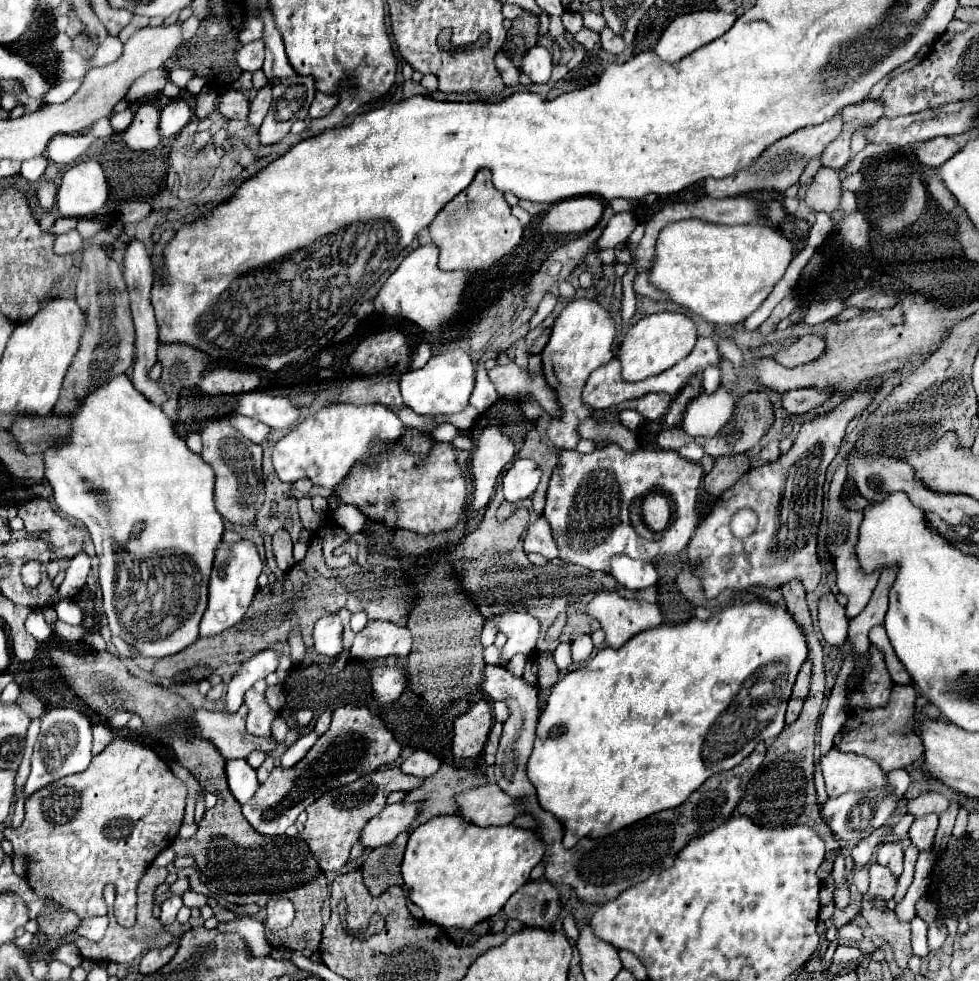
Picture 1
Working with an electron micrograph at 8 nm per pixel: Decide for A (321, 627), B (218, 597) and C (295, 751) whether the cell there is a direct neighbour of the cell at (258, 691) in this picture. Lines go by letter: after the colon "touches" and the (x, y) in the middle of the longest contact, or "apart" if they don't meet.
A: apart
B: apart
C: apart

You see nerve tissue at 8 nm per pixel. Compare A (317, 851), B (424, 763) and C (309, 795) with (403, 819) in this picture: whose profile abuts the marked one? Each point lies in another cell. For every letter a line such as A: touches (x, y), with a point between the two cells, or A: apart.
A: touches (370, 819)
B: apart
C: apart

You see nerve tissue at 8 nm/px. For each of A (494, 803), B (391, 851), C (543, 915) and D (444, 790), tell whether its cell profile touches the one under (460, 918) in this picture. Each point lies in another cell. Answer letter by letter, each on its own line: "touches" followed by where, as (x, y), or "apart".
A: touches (479, 825)
B: touches (401, 861)
C: touches (513, 893)
D: touches (431, 820)

